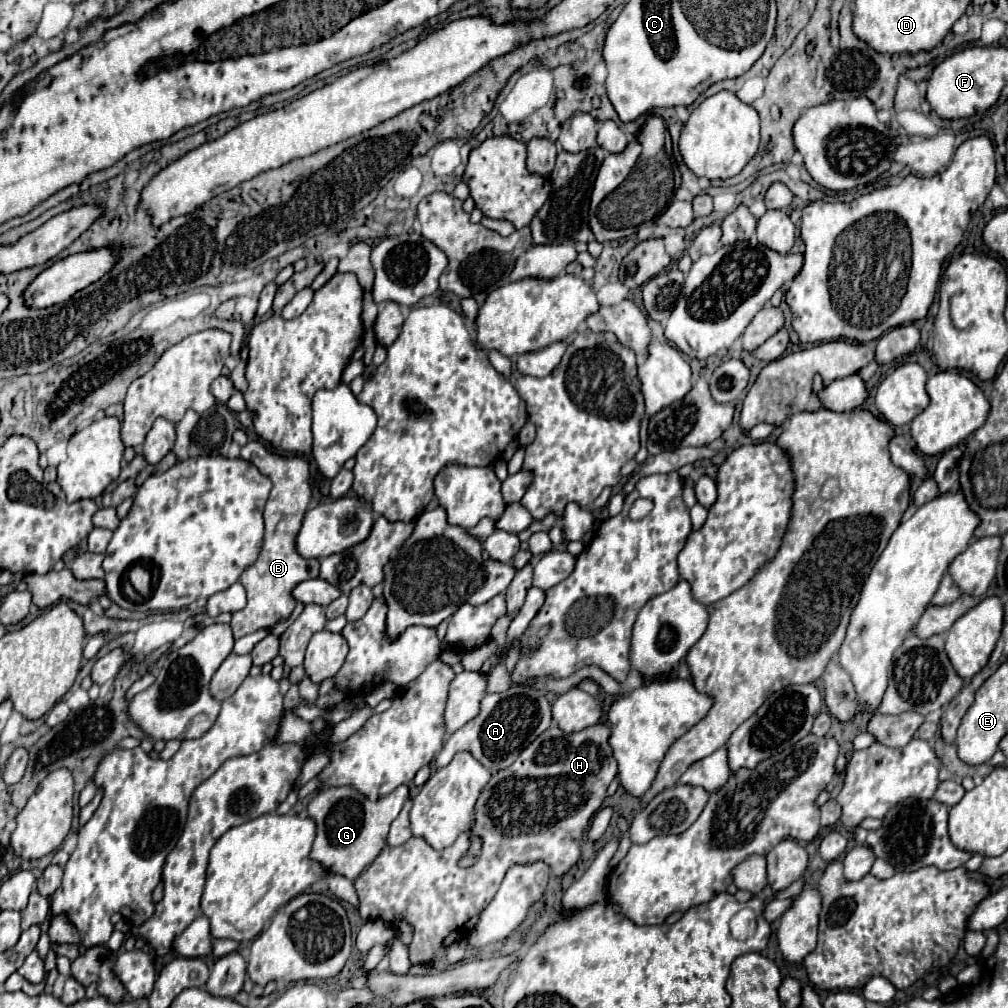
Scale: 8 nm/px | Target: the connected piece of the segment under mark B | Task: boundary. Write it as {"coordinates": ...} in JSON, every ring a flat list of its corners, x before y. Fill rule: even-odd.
{"coordinates":[[263,442,245,444,239,452,239,458,257,466,257,470,273,482,273,490,263,510,265,538,261,554,257,562,241,574,241,584,247,590,247,606,235,612,231,618,233,638,253,634,261,628,271,630,277,622,287,620,297,604,293,598,293,588,303,580,319,576,319,560,307,560,295,550,295,538,311,500,309,464,299,456,279,456,271,452]]}

